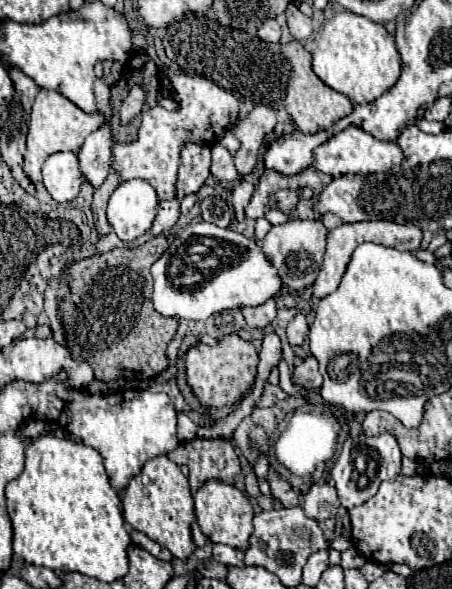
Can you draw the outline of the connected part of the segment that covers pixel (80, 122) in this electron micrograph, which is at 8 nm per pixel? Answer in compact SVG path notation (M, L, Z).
M40 90L34 106L32 106L32 114L30 114L30 128L28 128L28 142L26 142L26 154L24 154L24 172L26 176L36 184L42 180L40 168L44 164L44 160L54 154L54 152L62 152L62 150L70 150L70 152L78 152L84 138L88 134L92 134L94 130L100 128L102 124L102 116L100 114L86 114L82 112L76 104L72 104L66 96L62 96L60 92L54 90Z

